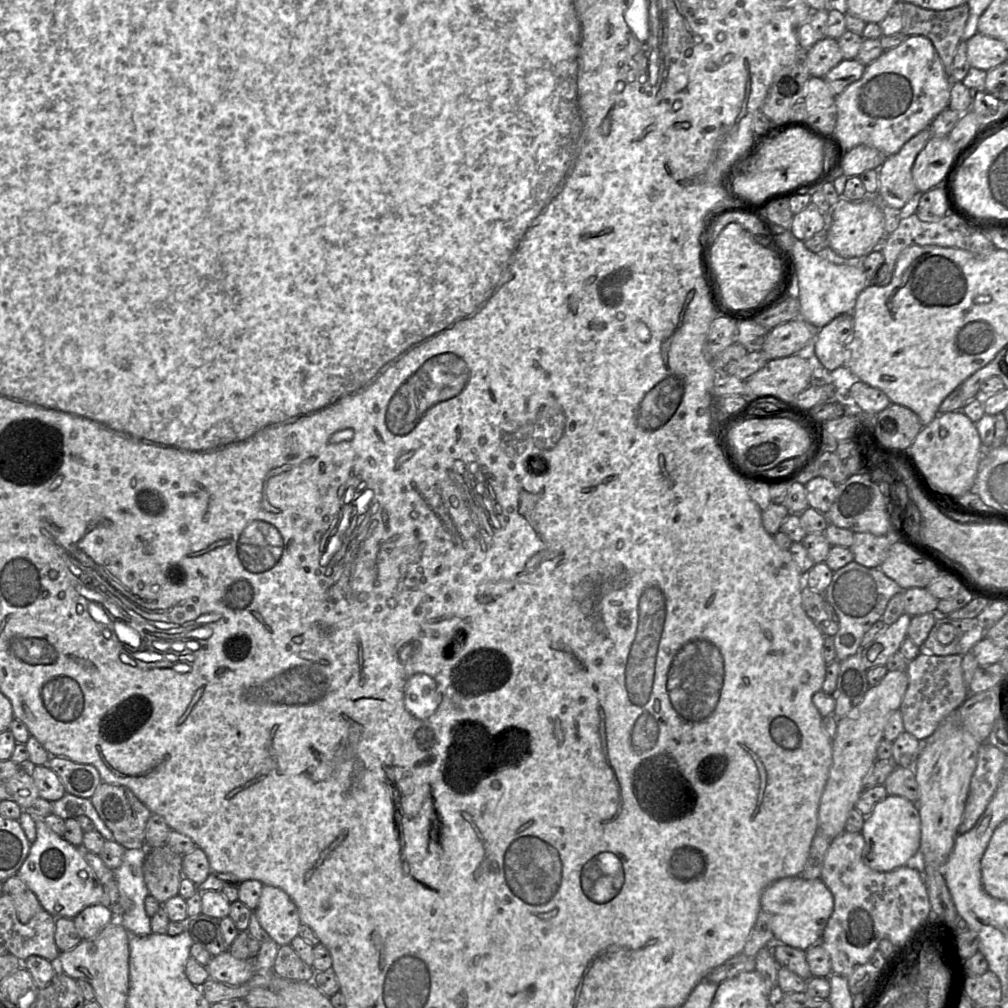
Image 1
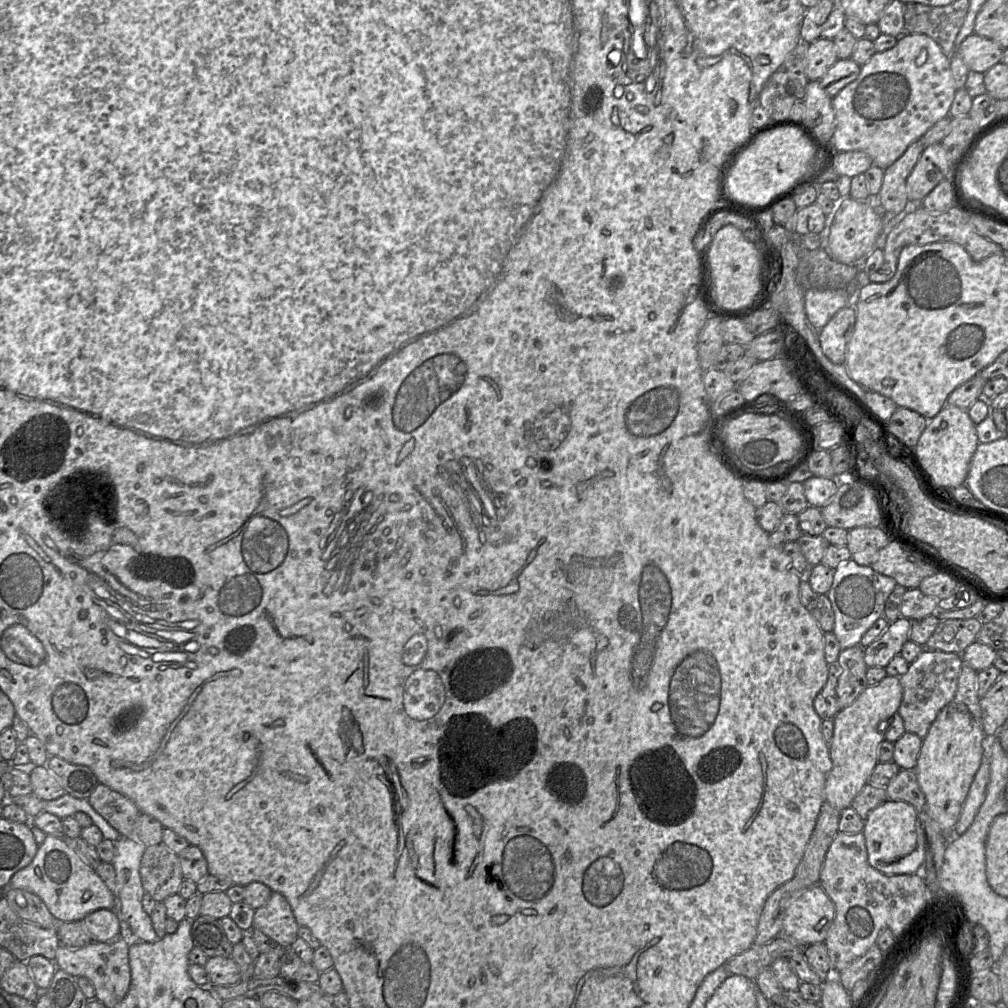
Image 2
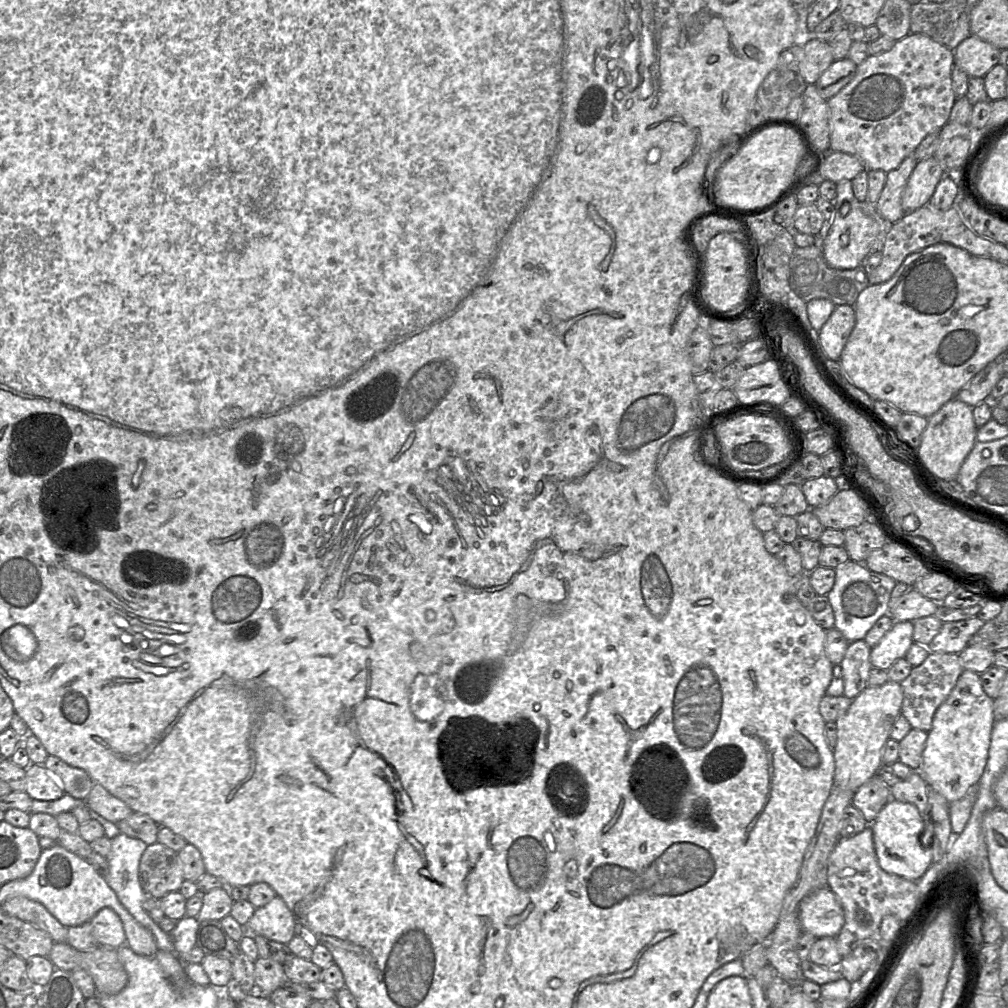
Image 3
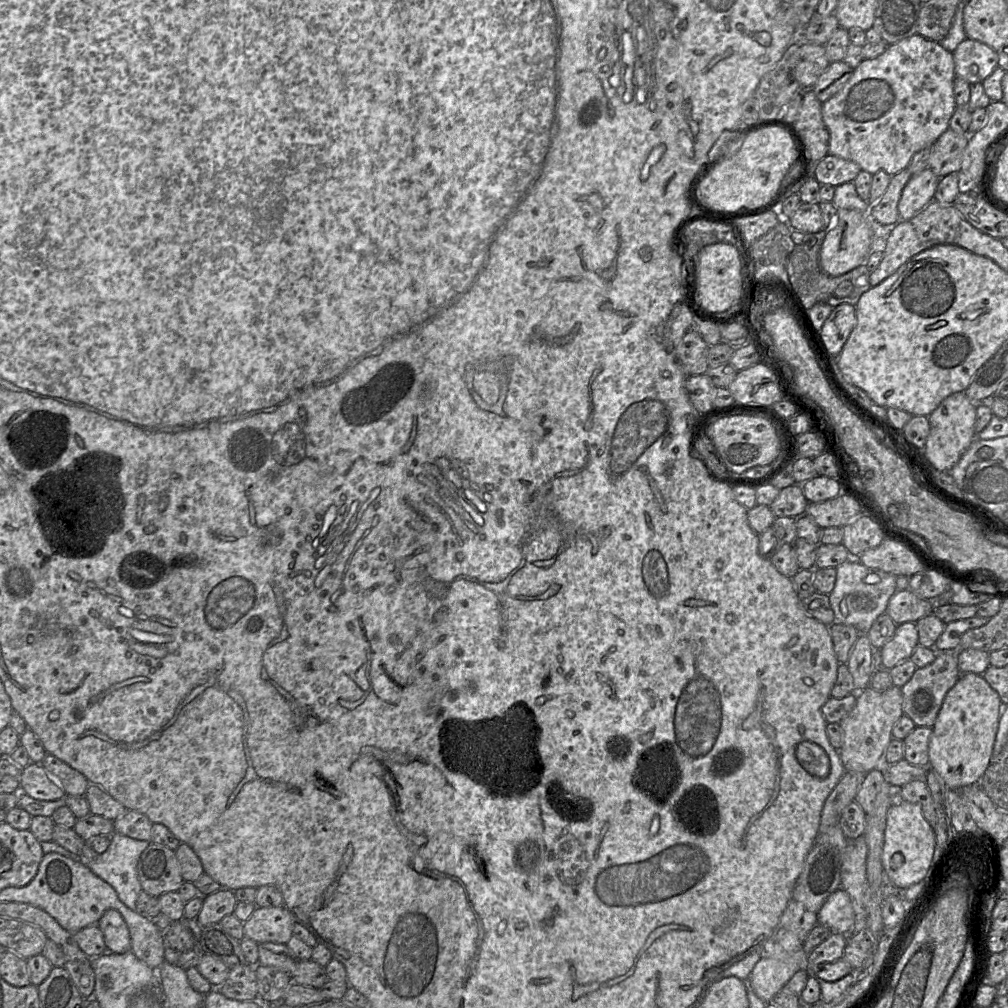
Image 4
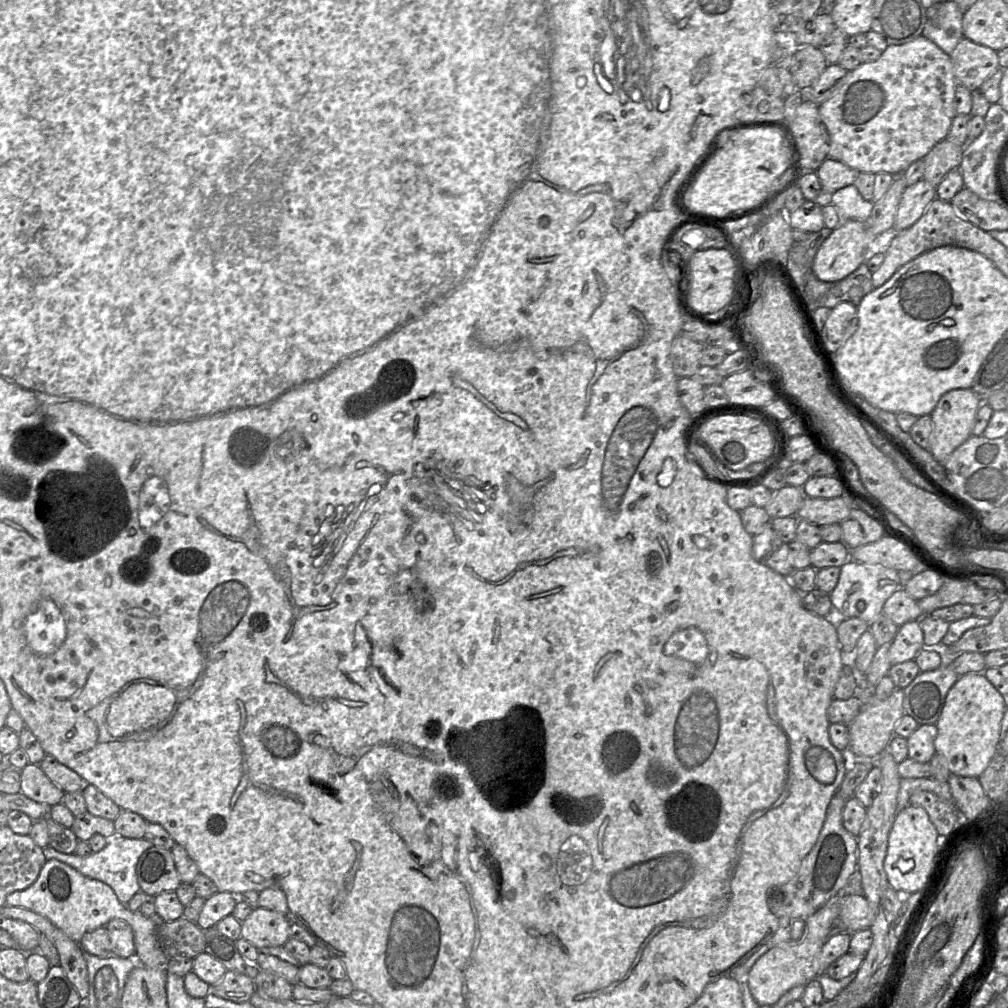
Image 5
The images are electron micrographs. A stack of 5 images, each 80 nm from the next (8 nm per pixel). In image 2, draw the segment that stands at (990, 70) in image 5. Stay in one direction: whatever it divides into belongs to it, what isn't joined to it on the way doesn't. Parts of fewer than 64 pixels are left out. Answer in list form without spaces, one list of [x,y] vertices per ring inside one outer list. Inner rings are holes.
[[[972,33],[957,48],[970,71],[985,73],[1001,62],[1004,48],[991,39]]]

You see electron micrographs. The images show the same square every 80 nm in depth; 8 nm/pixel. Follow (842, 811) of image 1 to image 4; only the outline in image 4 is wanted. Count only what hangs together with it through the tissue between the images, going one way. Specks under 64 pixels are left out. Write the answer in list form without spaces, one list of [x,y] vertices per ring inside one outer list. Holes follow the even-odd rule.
[[[892,685],[885,691],[876,691],[866,687],[856,694],[856,703],[852,711],[840,722],[843,742],[839,752],[845,771],[868,773],[882,765],[884,751],[892,739],[892,729],[903,713],[901,688]]]

